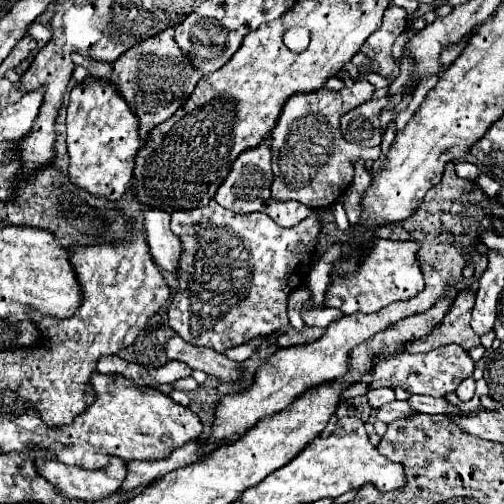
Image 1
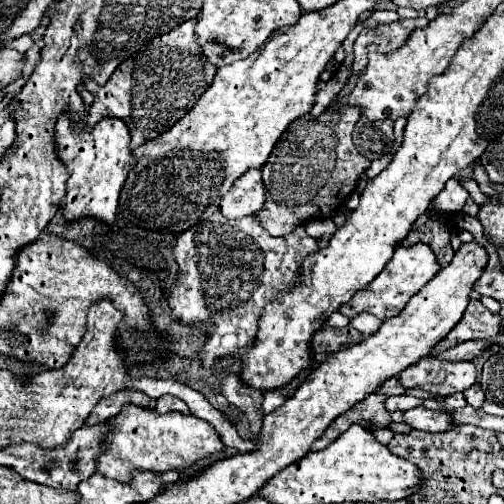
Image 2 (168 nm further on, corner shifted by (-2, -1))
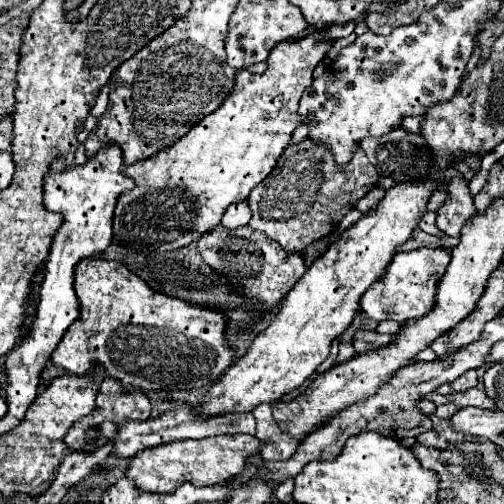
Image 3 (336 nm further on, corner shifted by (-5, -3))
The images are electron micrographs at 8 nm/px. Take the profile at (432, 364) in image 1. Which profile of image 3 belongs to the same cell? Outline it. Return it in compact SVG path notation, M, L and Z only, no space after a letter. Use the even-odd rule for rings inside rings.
M470 369L470 371L466 371L464 375L460 375L456 381L452 381L452 383L444 383L442 387L438 387L436 393L440 393L440 395L460 393L460 391L466 391L466 389L476 387L476 383L478 383L478 379L476 379L476 369Z

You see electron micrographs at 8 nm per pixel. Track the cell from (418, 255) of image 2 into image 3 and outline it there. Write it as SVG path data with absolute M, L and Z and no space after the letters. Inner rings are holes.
M414 249L408 253L396 253L394 259L388 265L386 275L376 281L360 299L360 309L362 313L380 323L384 319L392 321L408 321L414 317L422 317L430 307L434 305L434 291L436 283L442 279L446 267L448 267L448 253L442 249Z

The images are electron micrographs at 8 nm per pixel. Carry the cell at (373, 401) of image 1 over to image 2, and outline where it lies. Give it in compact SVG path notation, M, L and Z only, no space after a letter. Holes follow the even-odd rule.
M403 395L403 397L389 397L385 407L389 413L395 413L395 411L409 411L413 407L419 407L423 405L423 399L415 399L415 397L409 397L409 395Z

